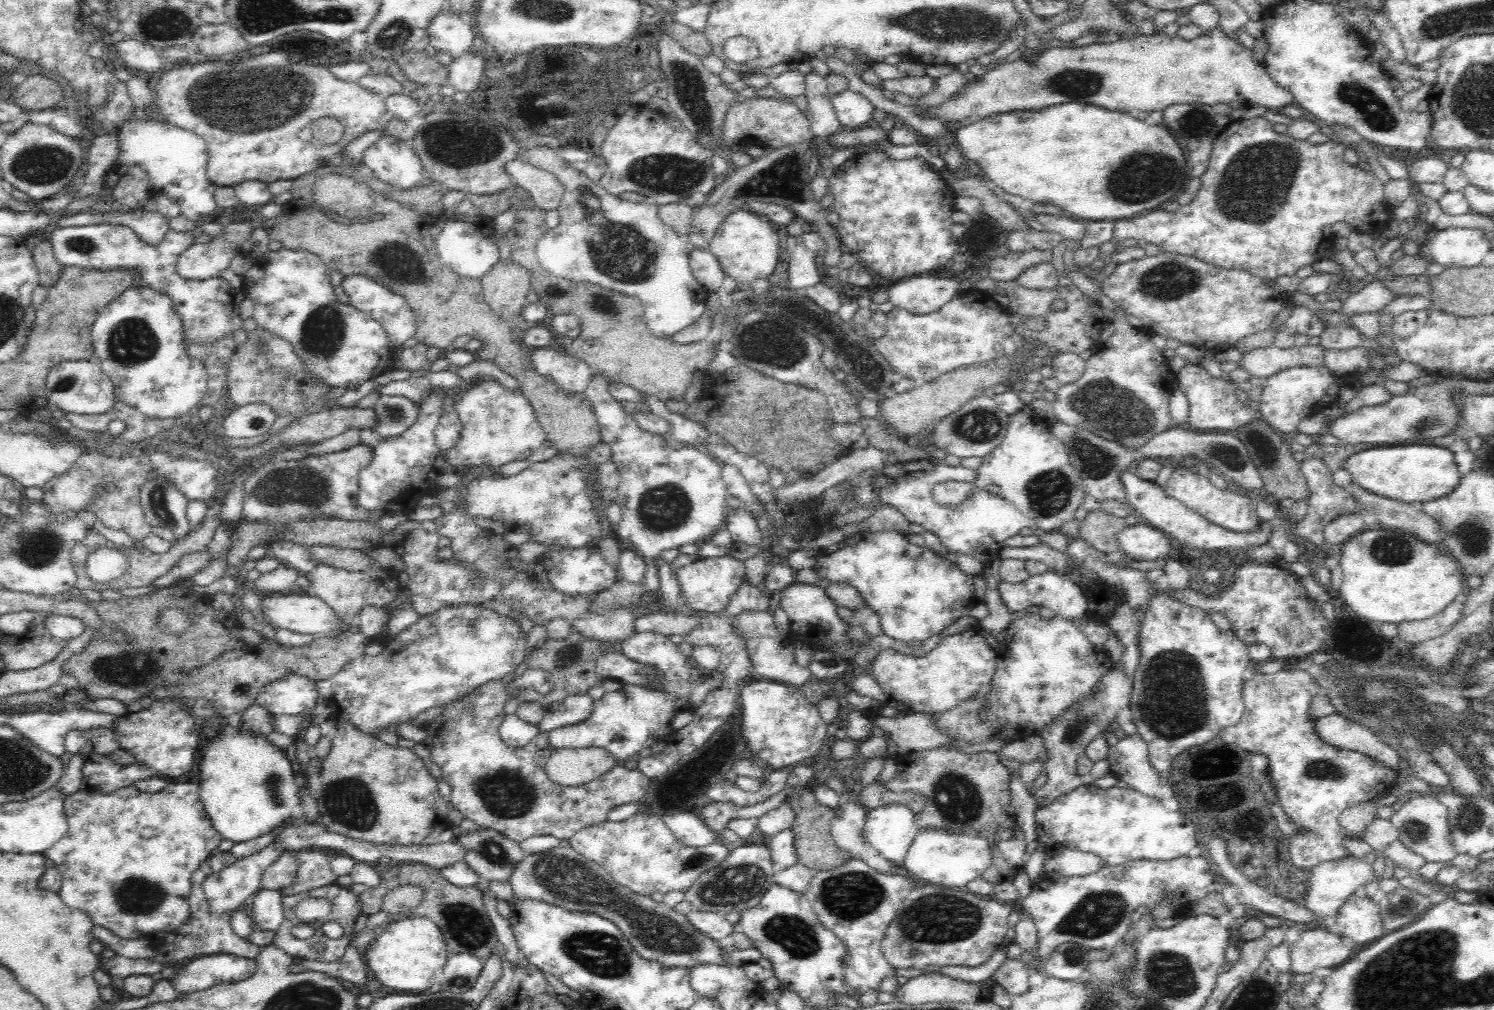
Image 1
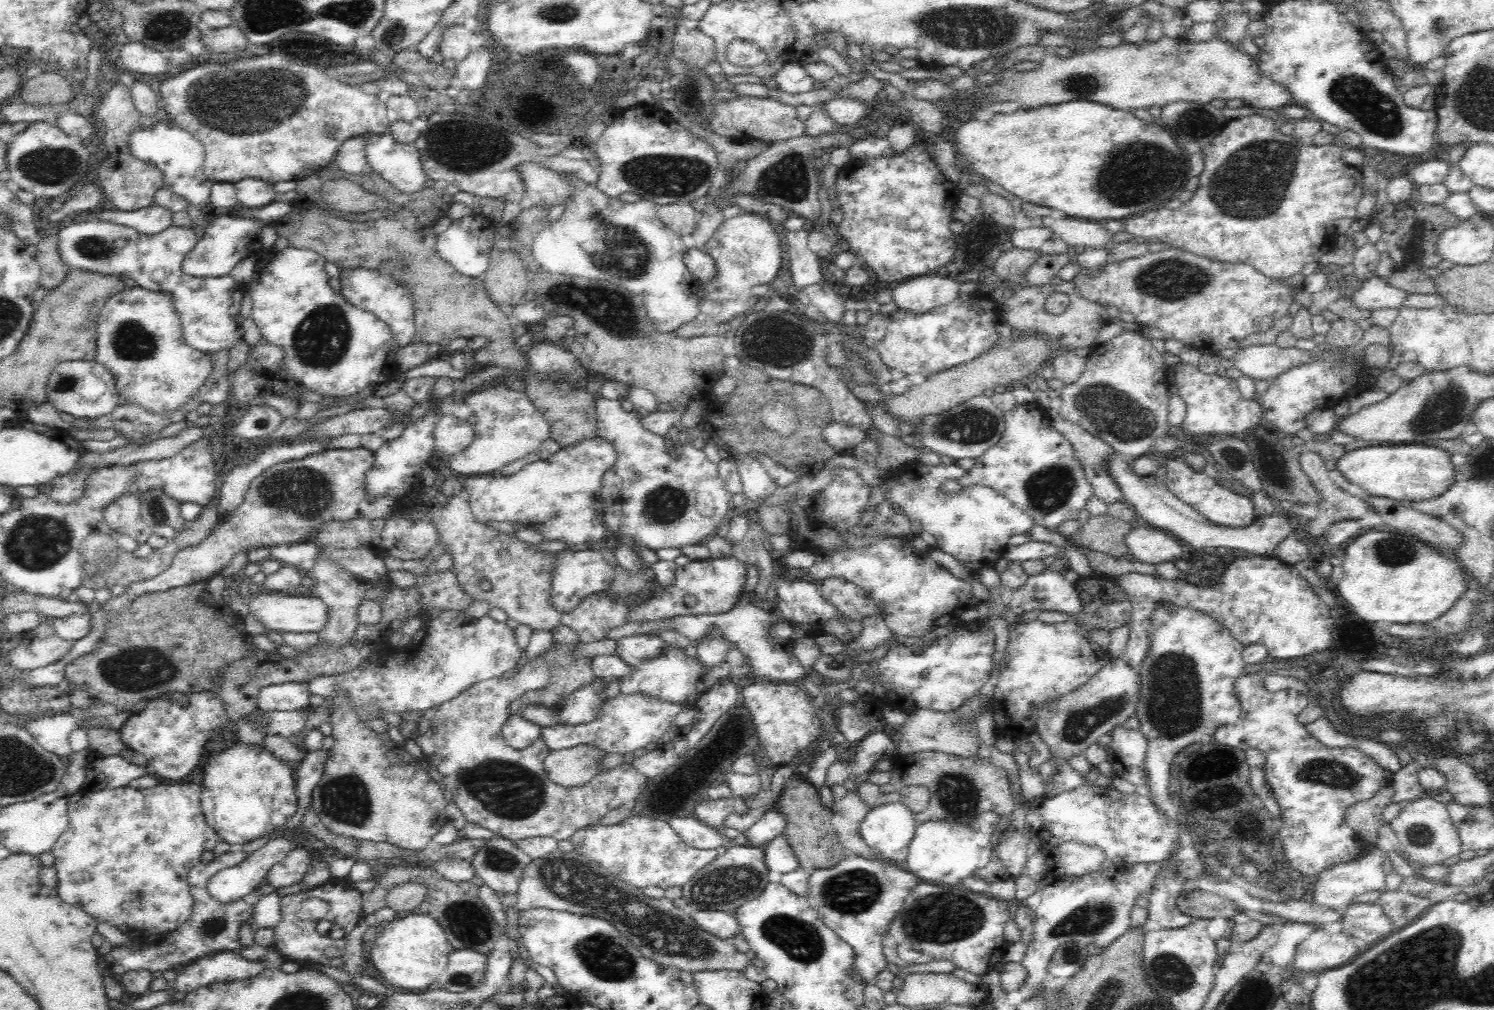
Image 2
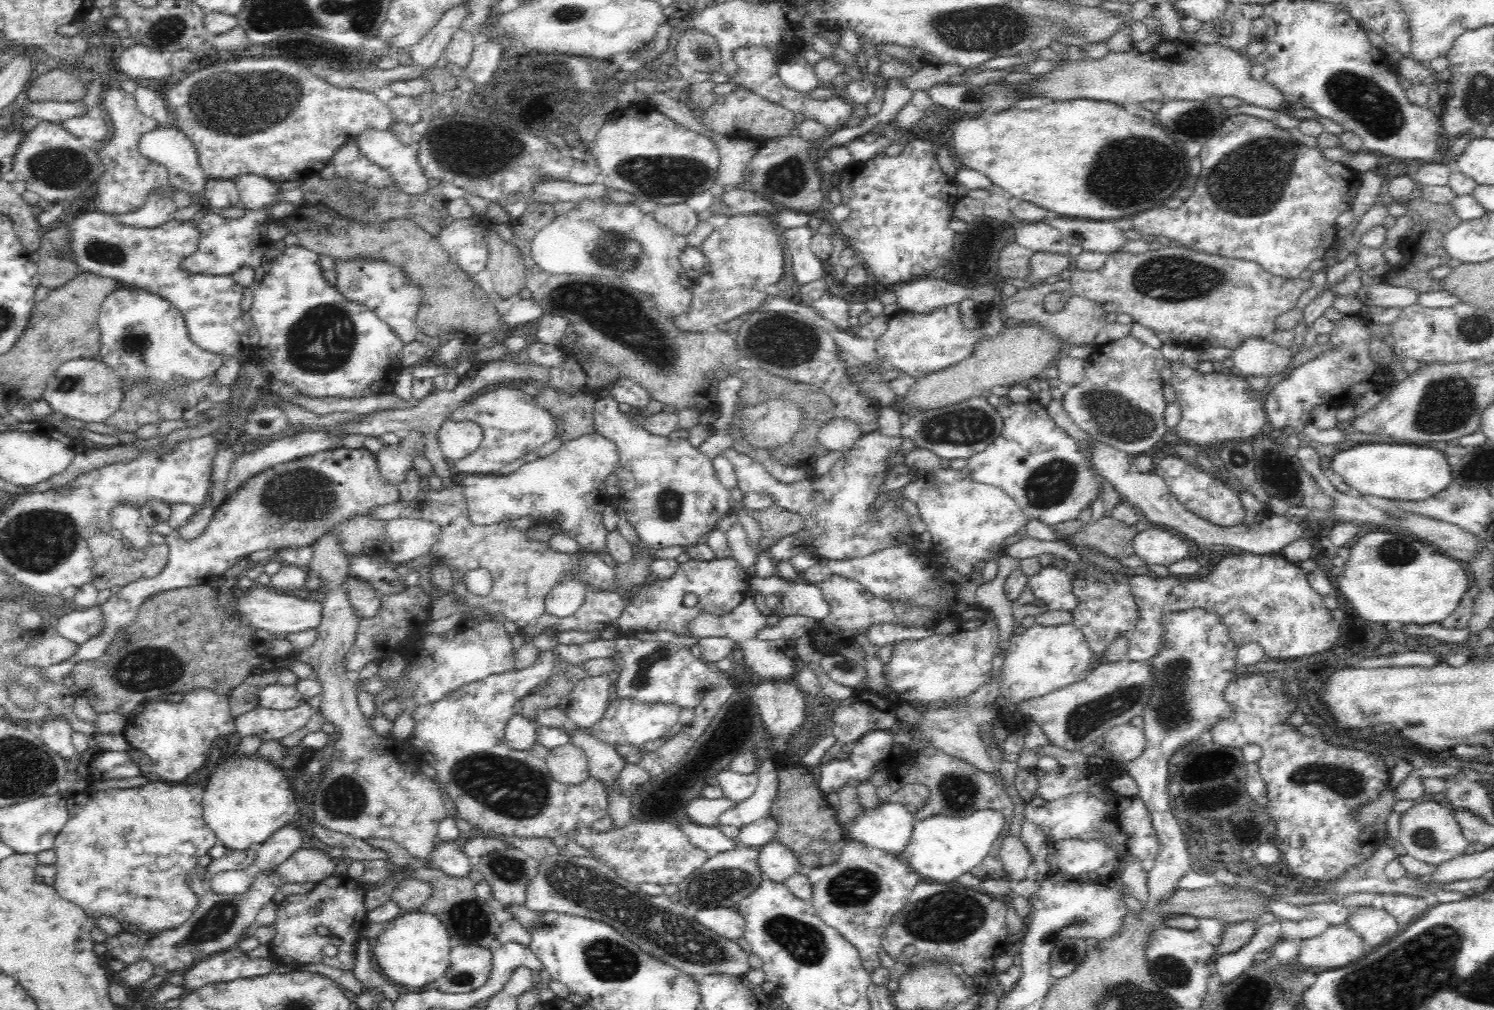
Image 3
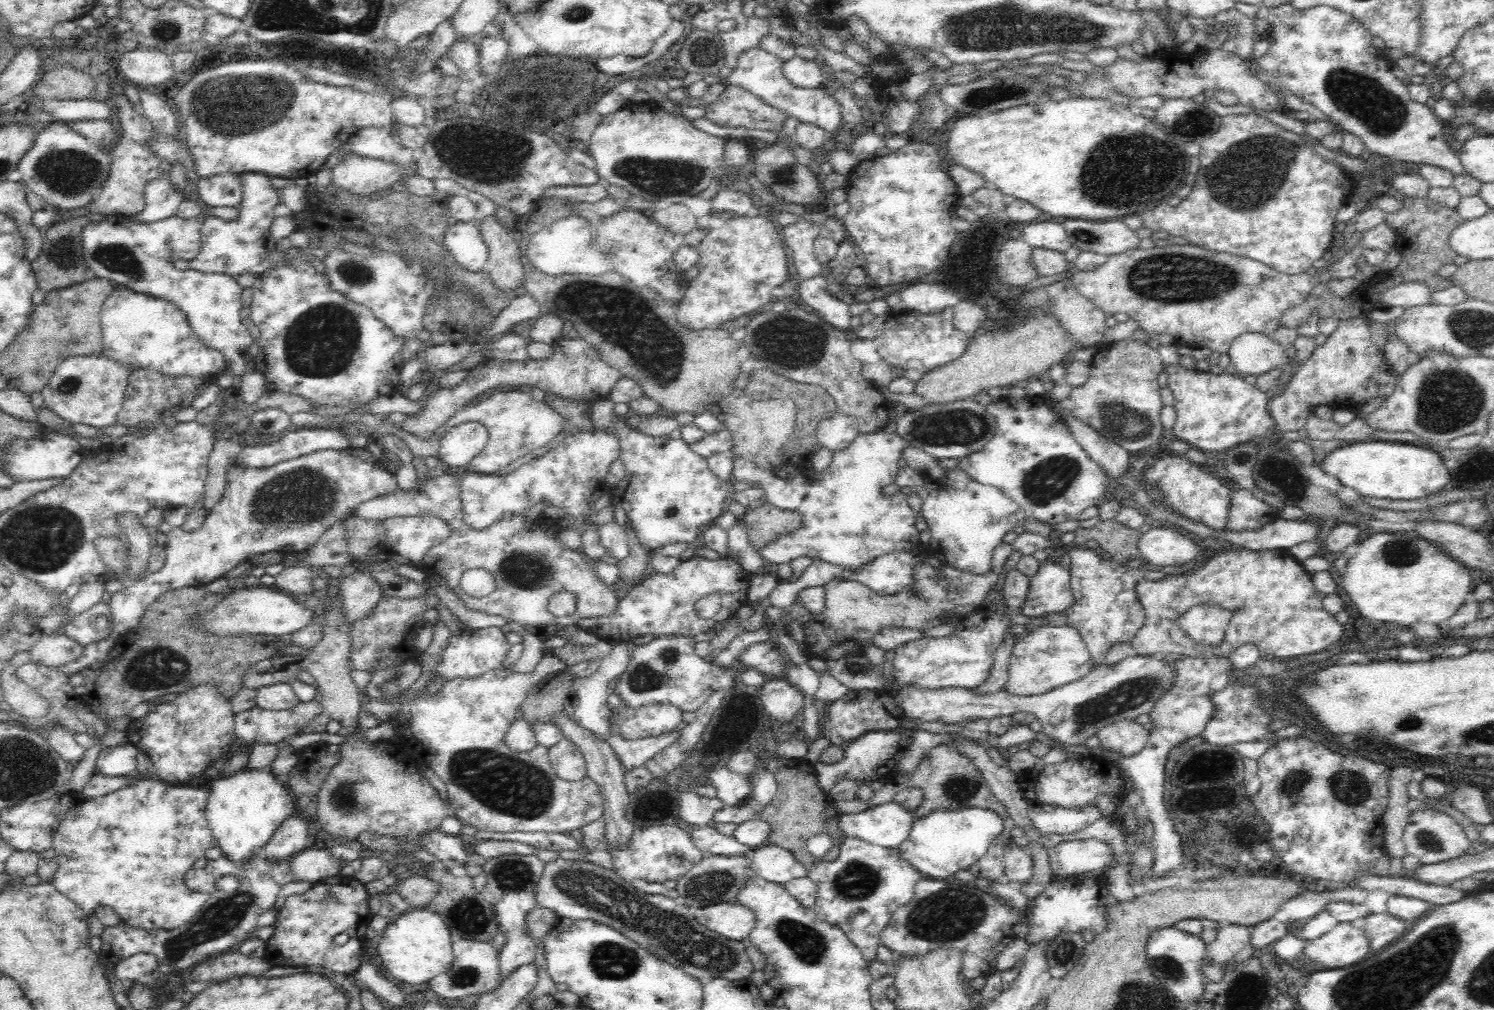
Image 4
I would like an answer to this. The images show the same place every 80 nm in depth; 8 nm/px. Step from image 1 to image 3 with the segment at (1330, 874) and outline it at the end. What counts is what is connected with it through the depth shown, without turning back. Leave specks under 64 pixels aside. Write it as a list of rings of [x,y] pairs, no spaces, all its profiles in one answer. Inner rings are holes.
[[[1386,842],[1378,843],[1376,850],[1364,863],[1354,866],[1352,869],[1332,878],[1332,880],[1326,880],[1326,886],[1324,886],[1324,895],[1330,897],[1330,904],[1338,904],[1338,906],[1344,906],[1344,899],[1349,895],[1357,893],[1370,893],[1370,894],[1391,894],[1391,893],[1403,893],[1408,895],[1413,895],[1414,897],[1424,897],[1436,896],[1438,898],[1438,903],[1446,902],[1460,902],[1460,900],[1465,900],[1466,896],[1461,893],[1456,892],[1444,892],[1444,890],[1421,890],[1419,888],[1419,880],[1416,877],[1402,877],[1400,880],[1392,881],[1388,879],[1385,873],[1386,866],[1395,860],[1396,854],[1393,850],[1387,846]]]

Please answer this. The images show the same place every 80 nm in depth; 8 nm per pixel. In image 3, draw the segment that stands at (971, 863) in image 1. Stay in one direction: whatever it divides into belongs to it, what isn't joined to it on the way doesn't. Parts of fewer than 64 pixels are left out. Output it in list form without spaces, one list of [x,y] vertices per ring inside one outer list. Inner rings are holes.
[[[990,809],[978,810],[964,818],[934,816],[915,824],[912,838],[901,859],[921,880],[926,878],[938,884],[956,882],[988,858],[1004,826],[1003,815]]]

